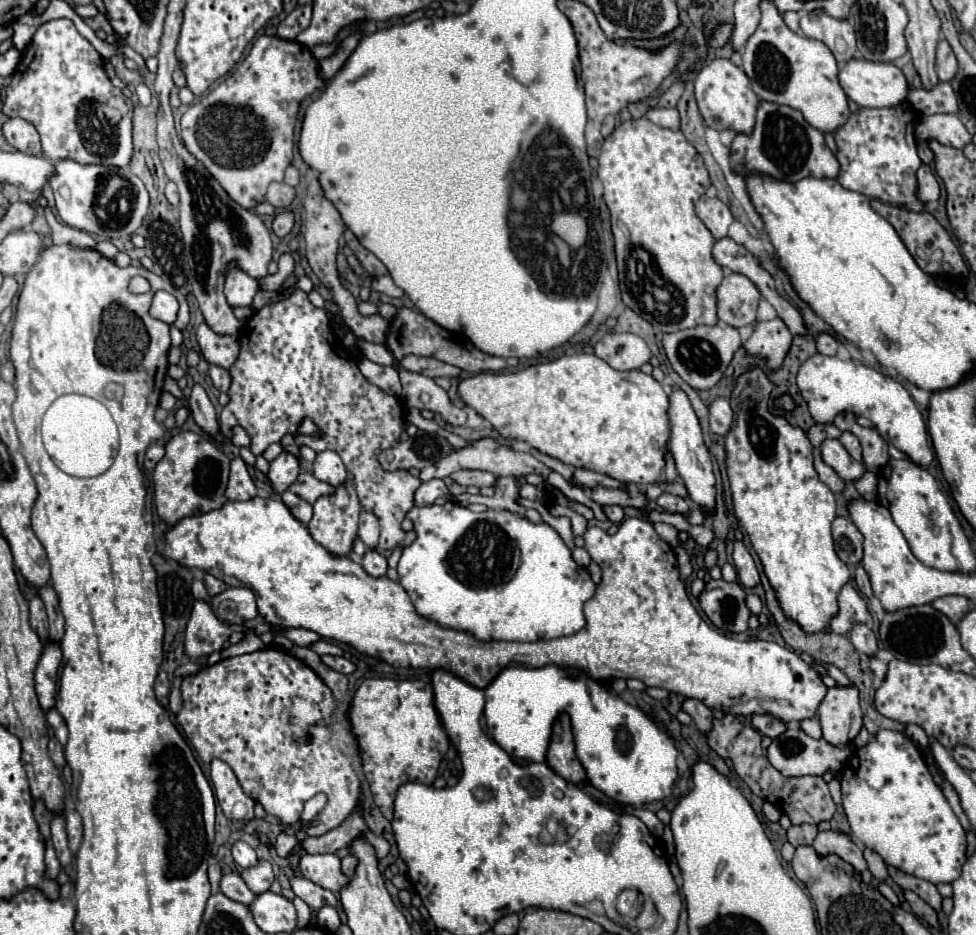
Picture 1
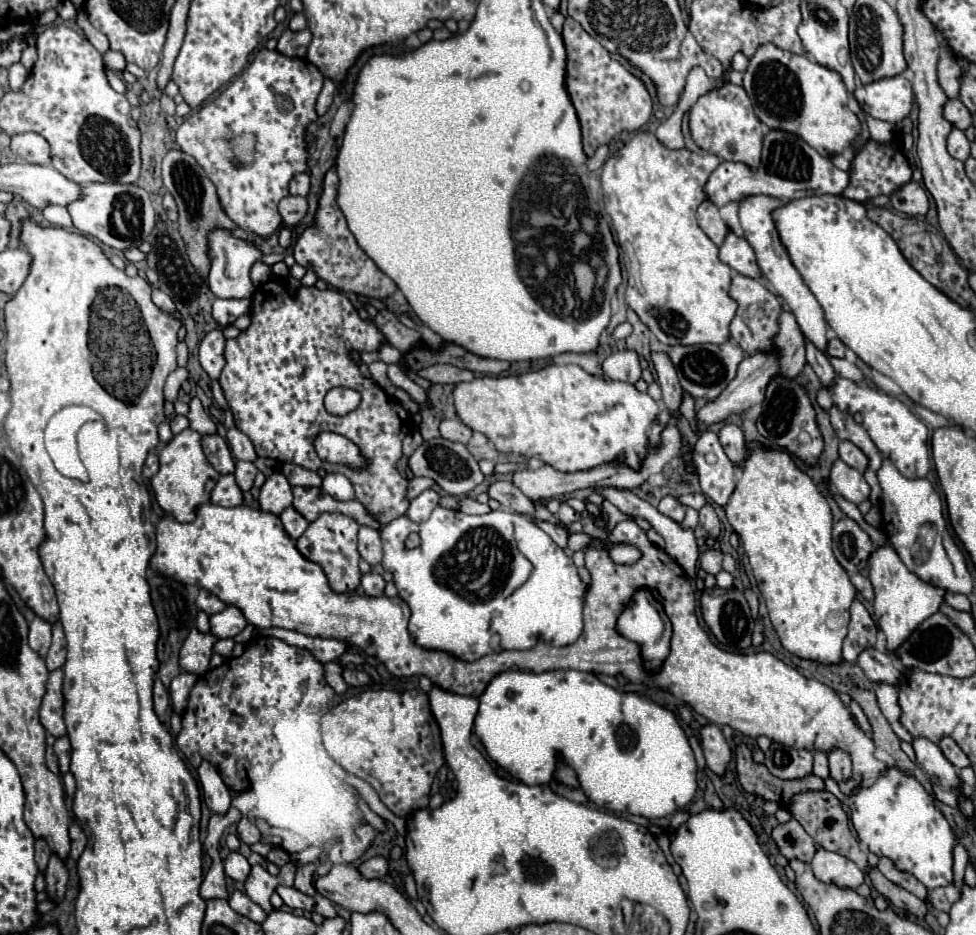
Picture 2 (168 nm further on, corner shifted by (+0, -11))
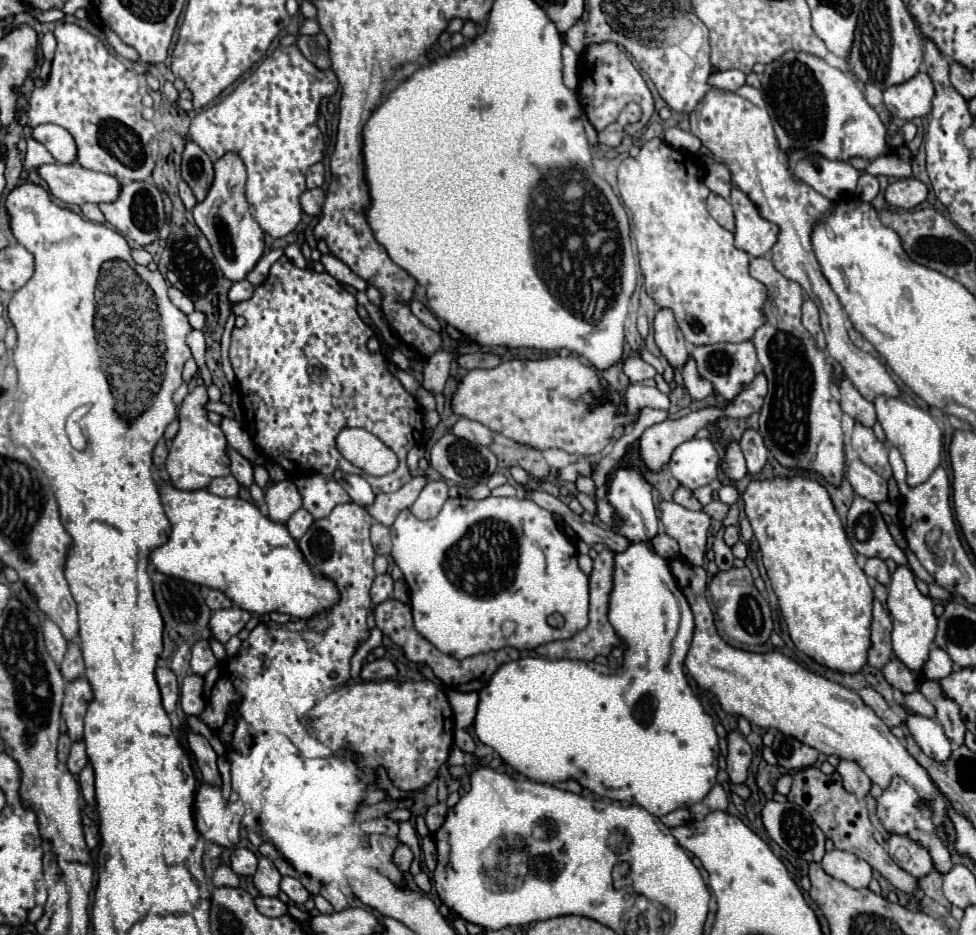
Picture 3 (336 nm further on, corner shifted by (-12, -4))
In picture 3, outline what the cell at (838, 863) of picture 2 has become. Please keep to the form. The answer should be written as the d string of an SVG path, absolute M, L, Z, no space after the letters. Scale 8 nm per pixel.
M830 850L822 858L822 868L828 876L852 886L852 888L868 888L872 880L872 868L866 860L856 858L850 852Z

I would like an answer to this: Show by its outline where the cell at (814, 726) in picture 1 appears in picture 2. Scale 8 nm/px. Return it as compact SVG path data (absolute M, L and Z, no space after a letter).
M814 751L814 771L816 777L820 779L828 779L830 777L830 769L828 769L828 759L824 751Z

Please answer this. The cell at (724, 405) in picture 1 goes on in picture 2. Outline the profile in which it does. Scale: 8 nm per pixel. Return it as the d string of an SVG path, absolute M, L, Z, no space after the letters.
M726 423L718 431L718 439L720 439L720 445L724 447L724 453L728 455L728 459L732 463L740 463L744 459L746 441L744 441L744 433L742 433L742 429L738 425Z

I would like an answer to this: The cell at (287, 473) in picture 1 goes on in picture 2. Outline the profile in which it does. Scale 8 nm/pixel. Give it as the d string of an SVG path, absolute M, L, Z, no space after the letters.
M274 471L262 485L258 501L262 511L280 515L286 507L292 505L292 485L280 471Z

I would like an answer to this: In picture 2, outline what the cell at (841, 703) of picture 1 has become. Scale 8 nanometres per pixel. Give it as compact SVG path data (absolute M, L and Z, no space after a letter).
M832 749L828 753L828 761L830 761L830 775L834 781L842 781L850 777L850 767L852 767L852 759L844 749Z

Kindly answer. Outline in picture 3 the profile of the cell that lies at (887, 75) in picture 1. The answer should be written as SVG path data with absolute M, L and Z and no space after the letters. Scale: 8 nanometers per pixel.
M922 68L914 78L904 84L890 86L884 92L884 104L892 116L900 120L914 120L928 116L932 110L934 86L926 70Z

